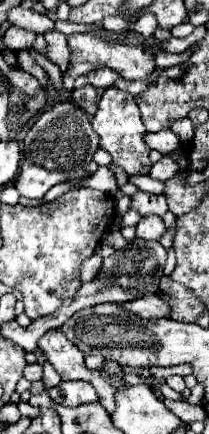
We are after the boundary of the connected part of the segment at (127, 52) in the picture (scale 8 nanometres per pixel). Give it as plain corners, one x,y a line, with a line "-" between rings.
74,33
68,35
68,47
70,47
70,67
64,73
64,87
68,91
74,89
74,79
80,75
88,75
92,69
98,69
98,65
106,65
108,69
120,73
124,79
128,81
136,81
136,79
146,79
154,69
154,55
140,49
140,47
132,47
132,45
124,45
124,43
110,43
104,41
92,33

